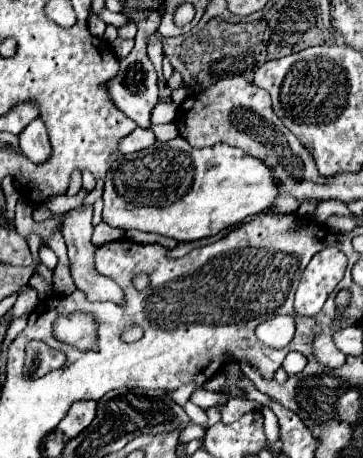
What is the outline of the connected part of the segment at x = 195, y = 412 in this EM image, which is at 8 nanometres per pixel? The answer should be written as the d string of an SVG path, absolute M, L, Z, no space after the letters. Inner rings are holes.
M187 402L187 404L183 406L183 410L189 414L189 418L191 418L191 422L193 422L193 424L207 426L207 414L205 414L205 410L203 410L203 408L199 408L199 406L195 406L195 404Z

